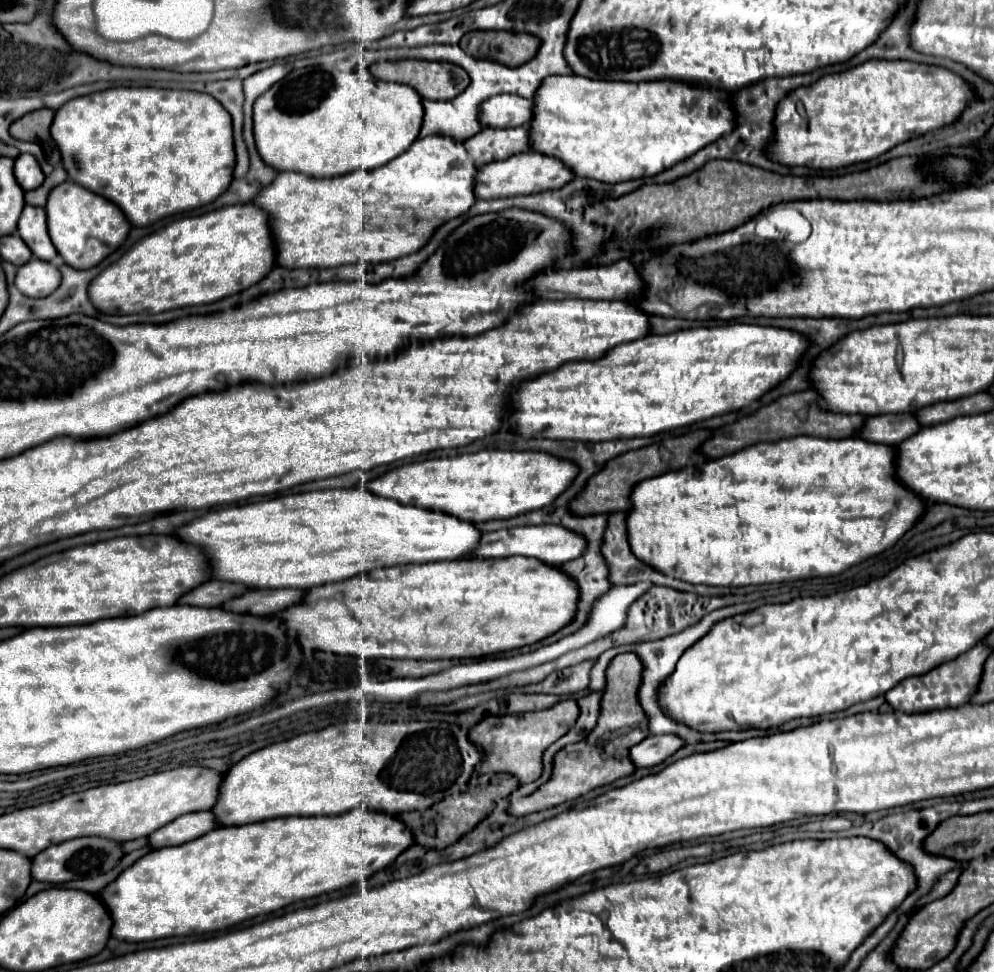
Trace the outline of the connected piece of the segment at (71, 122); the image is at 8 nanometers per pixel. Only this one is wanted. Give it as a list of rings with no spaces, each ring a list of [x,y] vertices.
[[[112,87],[96,91],[70,99],[60,107],[50,133],[62,153],[62,165],[70,179],[116,203],[136,227],[146,227],[156,219],[206,205],[224,193],[232,181],[232,119],[208,93],[158,87]]]

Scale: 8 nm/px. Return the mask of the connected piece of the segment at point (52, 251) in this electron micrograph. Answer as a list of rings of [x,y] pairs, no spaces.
[[[32,205],[24,207],[18,221],[18,235],[24,239],[24,243],[28,243],[34,257],[42,261],[52,261],[58,255],[56,247],[48,237],[46,211],[42,207],[32,207]]]

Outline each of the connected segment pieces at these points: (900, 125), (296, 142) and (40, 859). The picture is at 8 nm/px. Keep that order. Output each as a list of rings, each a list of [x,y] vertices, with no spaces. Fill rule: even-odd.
[[[870,59],[848,71],[824,75],[812,85],[790,91],[776,107],[776,115],[772,121],[774,133],[764,153],[774,163],[786,167],[804,165],[814,169],[838,169],[858,161],[868,161],[886,153],[902,141],[908,141],[912,137],[924,135],[926,131],[952,123],[960,117],[960,113],[972,97],[972,87],[958,75],[942,67],[898,59]]]
[[[306,67],[294,69],[290,77],[270,87],[254,103],[254,139],[260,157],[278,171],[296,171],[314,177],[338,177],[356,169],[376,169],[404,153],[418,137],[422,123],[420,95],[400,83],[388,83],[372,77],[368,69],[340,71]]]
[[[72,839],[72,843],[60,843],[60,847],[48,847],[32,859],[32,879],[44,883],[66,883],[82,877],[96,875],[100,871],[112,869],[122,857],[120,843],[108,839]]]

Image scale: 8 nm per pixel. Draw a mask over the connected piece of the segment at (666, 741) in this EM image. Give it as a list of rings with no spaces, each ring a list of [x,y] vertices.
[[[648,737],[644,741],[640,741],[638,745],[634,745],[630,749],[630,761],[636,767],[652,767],[660,761],[664,761],[666,757],[670,757],[676,749],[680,749],[682,743],[676,737]]]

